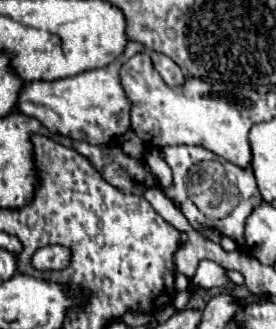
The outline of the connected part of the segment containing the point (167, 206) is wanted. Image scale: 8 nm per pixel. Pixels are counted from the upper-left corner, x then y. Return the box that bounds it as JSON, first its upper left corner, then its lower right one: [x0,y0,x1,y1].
[144,188,190,232]

